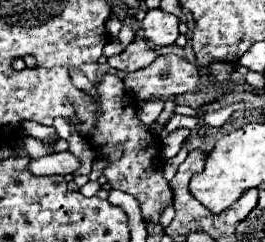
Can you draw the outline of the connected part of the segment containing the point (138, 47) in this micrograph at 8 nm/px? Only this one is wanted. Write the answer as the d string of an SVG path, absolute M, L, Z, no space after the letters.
M125 16L123 24L131 26L133 32L135 32L135 38L133 42L115 58L111 58L111 66L117 68L117 70L125 70L125 72L135 72L139 68L147 68L151 66L151 62L155 62L155 58L159 56L157 50L153 50L145 36L143 36L143 28L141 28L141 22L135 18L135 16Z

